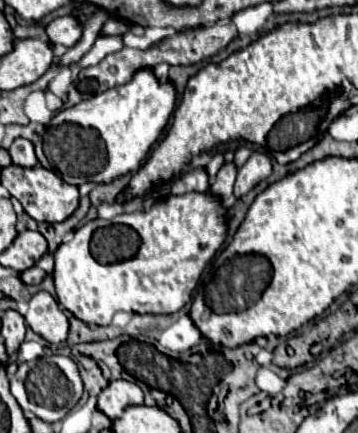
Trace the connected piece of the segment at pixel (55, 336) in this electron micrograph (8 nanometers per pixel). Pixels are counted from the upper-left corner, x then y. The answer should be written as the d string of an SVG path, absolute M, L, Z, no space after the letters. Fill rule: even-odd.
M45 290L37 292L29 300L29 310L25 314L25 320L33 328L33 332L43 336L51 344L59 344L67 338L69 320L61 310L61 306L57 304L57 300Z

